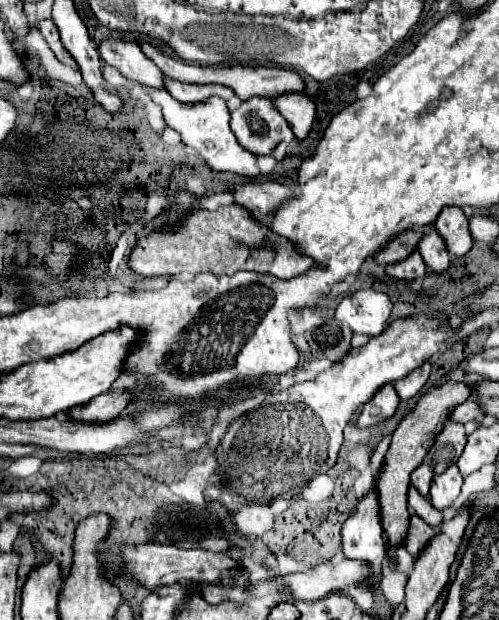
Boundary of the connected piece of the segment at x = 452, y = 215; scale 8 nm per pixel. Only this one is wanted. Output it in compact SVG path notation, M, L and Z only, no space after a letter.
M444 207L440 211L440 221L436 219L436 229L446 241L452 255L462 257L472 247L472 235L468 229L468 219L460 207Z

